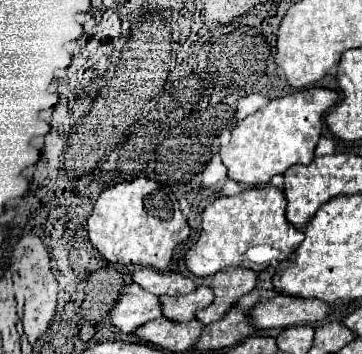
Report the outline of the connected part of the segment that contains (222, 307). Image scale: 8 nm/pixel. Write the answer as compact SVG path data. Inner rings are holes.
M242 266L226 268L222 272L218 272L210 282L210 288L214 290L216 298L208 308L200 310L196 314L196 318L202 324L222 320L222 316L238 302L240 296L254 290L256 282L258 282L258 274L254 270L248 270L248 268L242 268Z

